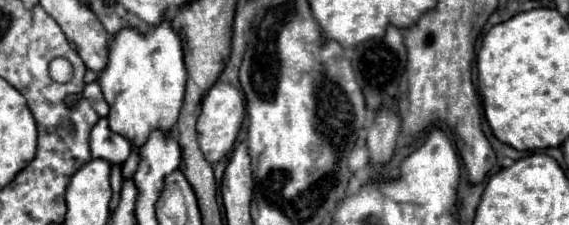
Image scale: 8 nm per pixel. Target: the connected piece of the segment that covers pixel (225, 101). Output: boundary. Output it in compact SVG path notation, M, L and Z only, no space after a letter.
M217 81L209 93L203 99L203 111L197 119L197 133L199 133L199 147L205 155L205 159L209 163L217 163L221 157L225 157L231 149L233 143L237 139L237 133L241 129L241 121L243 121L243 95L239 93L237 87L233 87L231 83L225 81Z

